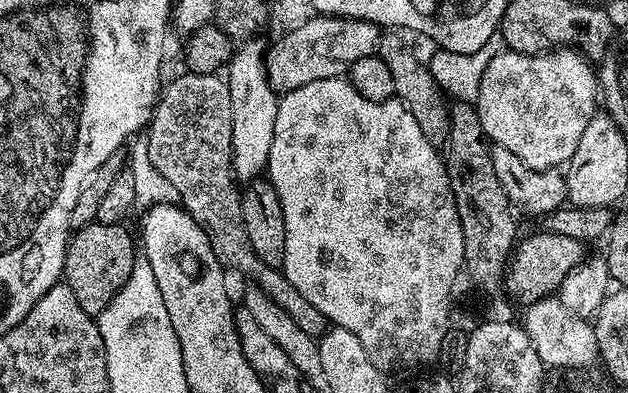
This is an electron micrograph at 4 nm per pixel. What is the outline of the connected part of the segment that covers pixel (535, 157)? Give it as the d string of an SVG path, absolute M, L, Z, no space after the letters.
M507 48L501 49L501 52L498 56L494 56L490 60L490 64L486 64L486 72L482 74L482 88L478 88L478 100L476 101L475 108L478 112L478 120L482 124L482 128L484 129L484 137L488 139L489 143L492 146L501 146L502 148L510 148L510 152L514 152L514 156L518 156L518 160L522 160L522 164L526 164L532 170L554 170L560 167L563 167L565 164L568 163L574 156L574 152L578 148L578 140L582 140L582 132L586 132L586 126L590 124L590 120L596 117L598 113L598 107L596 107L596 102L598 106L598 74L597 71L594 69L592 71L591 66L593 66L589 59L585 58L583 54L580 53L579 50L575 48L557 48L549 53L546 54L519 54L518 52L514 52L513 50L509 50Z

